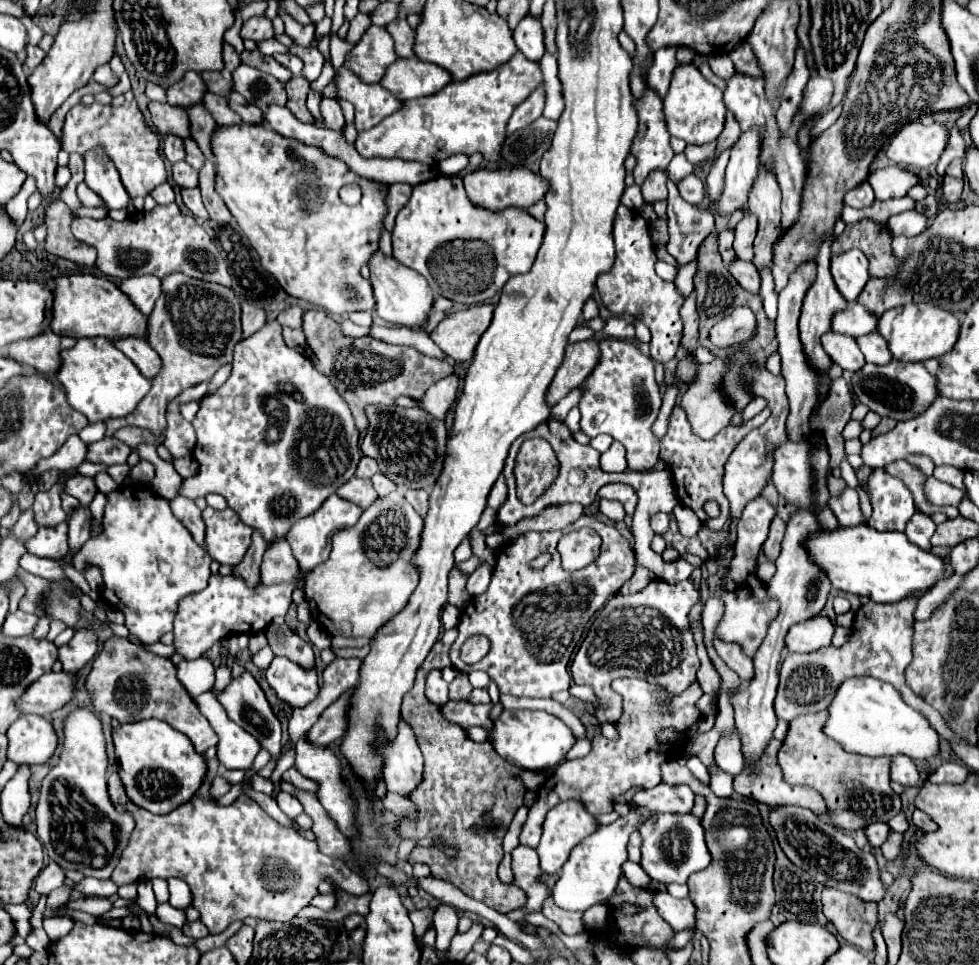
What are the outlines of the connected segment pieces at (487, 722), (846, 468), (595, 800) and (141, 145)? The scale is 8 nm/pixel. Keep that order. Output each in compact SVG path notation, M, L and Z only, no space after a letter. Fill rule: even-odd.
M450 700L448 704L442 706L444 710L444 716L456 724L460 724L462 728L470 728L470 726L482 726L486 728L486 732L490 734L492 732L492 720L490 720L490 708L492 704L470 704L466 700L460 700L460 702L454 702Z
M844 460L844 462L840 464L840 468L842 468L842 478L846 480L846 484L848 484L850 488L858 488L858 478L856 478L856 472L854 472L854 468L848 464L848 460Z
M616 678L612 682L612 688L624 698L624 712L622 718L616 722L620 738L614 742L604 738L602 734L596 734L592 738L592 752L586 758L562 762L558 766L558 770L538 790L536 802L528 810L528 820L522 828L520 844L530 848L538 846L544 818L558 802L578 798L588 806L590 814L608 814L614 810L616 798L626 794L628 790L654 788L656 784L660 784L660 764L664 762L666 752L672 746L660 744L658 732L662 728L676 728L678 740L674 742L674 746L680 746L684 742L684 730L688 730L700 718L700 712L696 710L696 700L704 692L698 684L690 686L684 694L674 698L670 698L666 692L660 692L658 688L654 688L654 692L646 690L646 682L636 678Z
M94 102L90 106L78 104L68 112L62 148L70 154L84 154L94 146L104 146L108 158L112 158L112 162L116 164L130 198L148 196L158 184L166 182L166 166L158 152L160 142L156 134L148 130L136 102L124 102L122 106L104 106L100 102Z

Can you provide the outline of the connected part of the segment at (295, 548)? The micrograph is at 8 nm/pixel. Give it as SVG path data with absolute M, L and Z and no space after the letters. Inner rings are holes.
M332 494L312 516L300 518L292 526L292 530L288 532L288 544L292 546L292 552L294 552L296 560L300 562L300 568L304 572L310 572L314 566L322 564L329 557L331 551L329 542L331 542L333 534L338 532L338 530L342 530L342 528L354 526L358 522L360 514L362 514L362 508L358 504L352 504L352 502L348 502L348 500Z

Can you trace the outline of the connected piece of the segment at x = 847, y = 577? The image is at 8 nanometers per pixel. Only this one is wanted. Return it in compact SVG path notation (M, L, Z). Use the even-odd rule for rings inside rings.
M864 524L820 532L808 538L804 546L808 548L810 558L828 574L834 588L866 596L880 604L922 598L932 586L952 574L942 556L918 548L904 536L904 532L876 532Z

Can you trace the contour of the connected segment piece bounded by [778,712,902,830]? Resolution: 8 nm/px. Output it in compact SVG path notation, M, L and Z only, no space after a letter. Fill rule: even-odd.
M828 712L804 714L790 722L788 734L778 752L788 784L804 784L822 792L828 814L820 816L826 824L836 828L864 828L872 822L888 822L900 812L900 796L890 788L890 758L868 758L860 754L848 754L832 738L824 736L824 724Z

